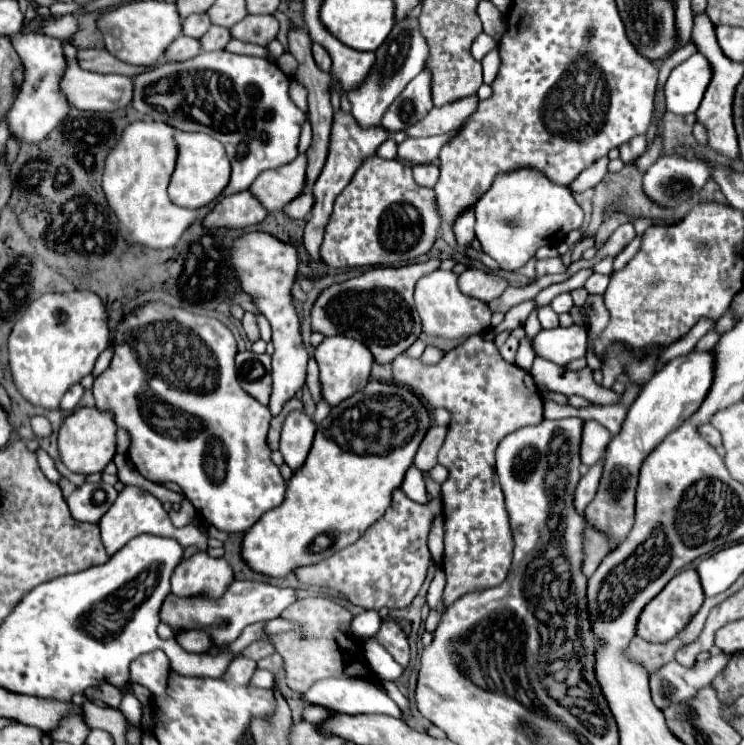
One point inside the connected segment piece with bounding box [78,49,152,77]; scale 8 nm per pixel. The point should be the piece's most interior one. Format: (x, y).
(99, 60)

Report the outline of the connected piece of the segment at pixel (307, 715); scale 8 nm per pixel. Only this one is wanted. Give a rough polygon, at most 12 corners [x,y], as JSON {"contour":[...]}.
{"contour":[[312,705],[304,709],[306,721],[322,723],[332,715],[326,707]]}

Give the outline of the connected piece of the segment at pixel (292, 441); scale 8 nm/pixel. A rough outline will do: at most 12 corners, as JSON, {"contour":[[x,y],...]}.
{"contour":[[292,411],[282,427],[280,453],[298,471],[312,447],[316,425]]}

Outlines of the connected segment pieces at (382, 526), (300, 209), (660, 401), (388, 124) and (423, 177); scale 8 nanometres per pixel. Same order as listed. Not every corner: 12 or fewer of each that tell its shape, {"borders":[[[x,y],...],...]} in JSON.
{"borders":[[[400,489],[356,543],[298,567],[352,605],[408,607],[432,563],[440,501]],[[312,189],[294,199],[284,211],[292,219],[306,219],[314,205]],[[714,351],[668,361],[612,437],[588,521],[616,547],[646,455],[706,399]],[[430,73],[414,77],[386,111],[388,133],[406,131],[430,109]],[[432,163],[414,165],[414,179],[422,187],[434,187],[438,167]]]}

